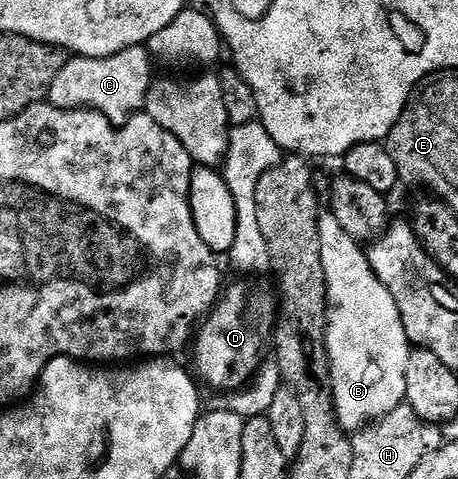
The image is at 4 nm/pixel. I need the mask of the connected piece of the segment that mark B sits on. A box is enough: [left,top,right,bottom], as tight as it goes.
[318,213,413,433]

